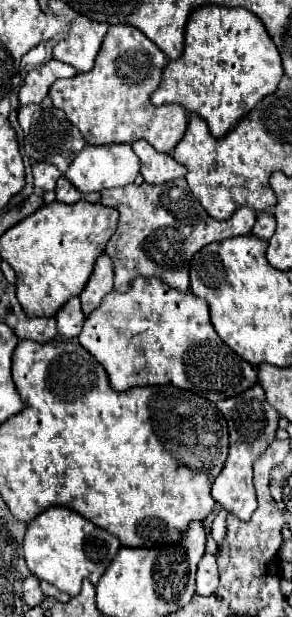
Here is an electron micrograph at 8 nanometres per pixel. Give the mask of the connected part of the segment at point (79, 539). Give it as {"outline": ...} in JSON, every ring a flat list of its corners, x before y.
{"outline":[[49,507,45,513,35,517,27,525,23,543,25,561,31,573,39,579,49,581,59,591,65,591,71,597,81,591,83,579,89,579,93,585,99,581,99,577,105,573,109,563,117,555,119,547,121,543,117,541,117,537,93,525,69,507]]}

